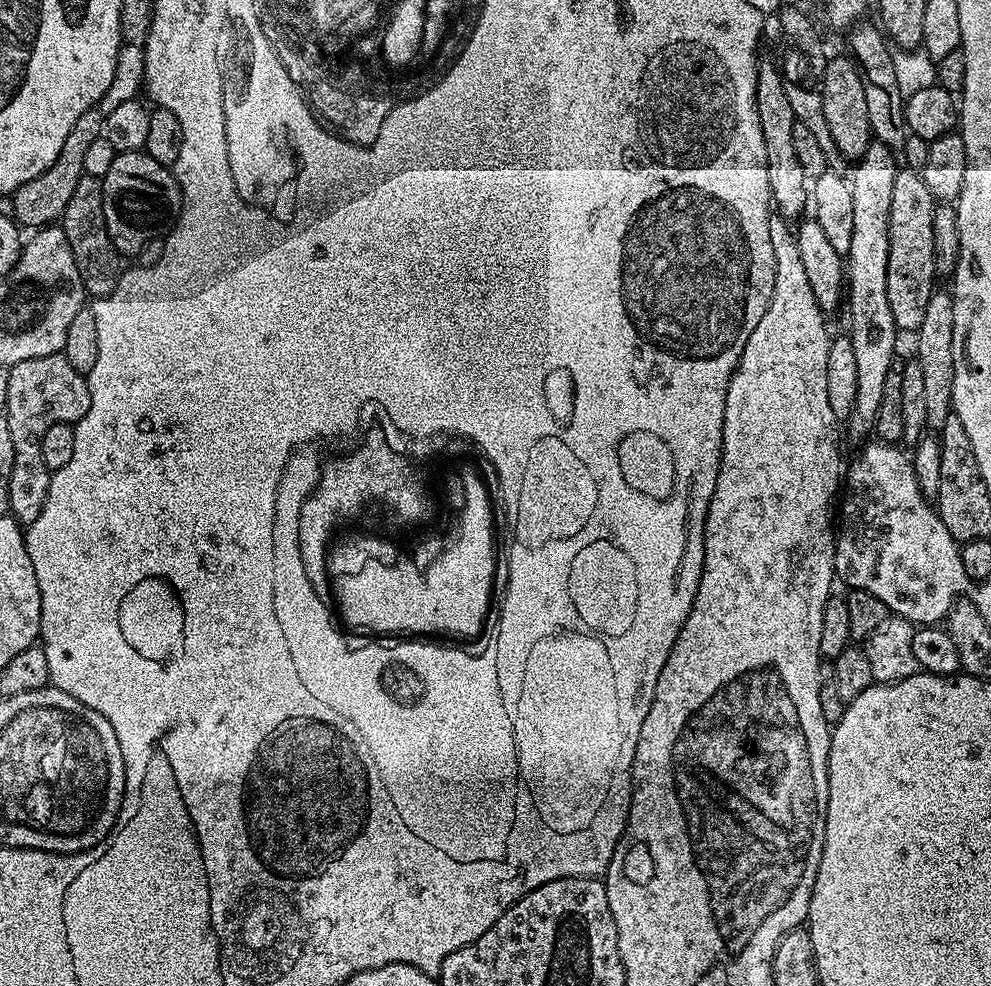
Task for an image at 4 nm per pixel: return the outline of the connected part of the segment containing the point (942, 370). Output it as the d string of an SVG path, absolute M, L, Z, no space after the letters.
M933 291L930 302L926 302L926 318L922 318L922 326L914 334L916 348L920 351L918 363L922 366L922 378L924 379L926 414L928 415L928 428L938 430L946 422L946 418L952 412L952 387L954 386L954 302L951 291Z

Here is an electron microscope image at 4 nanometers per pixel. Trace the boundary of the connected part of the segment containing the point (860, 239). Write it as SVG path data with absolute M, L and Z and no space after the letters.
M873 142L866 154L855 161L853 168L856 169L850 175L854 194L854 235L846 253L846 308L848 304L848 312L852 315L850 335L854 358L858 361L858 395L854 398L854 410L846 421L846 436L859 442L867 441L873 435L878 406L882 406L882 390L886 390L886 374L890 374L895 361L892 359L896 356L898 329L894 314L890 314L890 302L886 299L886 270L890 262L890 198L894 196L894 178L898 171L892 156L895 156L893 149Z

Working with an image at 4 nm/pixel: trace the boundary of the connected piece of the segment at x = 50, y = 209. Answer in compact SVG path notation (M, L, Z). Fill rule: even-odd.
M99 107L86 110L78 122L74 122L74 130L66 134L66 142L62 142L62 150L58 158L38 178L30 178L30 182L23 184L17 192L12 193L10 197L11 215L14 217L17 225L25 229L39 230L52 225L63 217L66 210L66 202L70 202L70 197L74 195L74 186L78 186L80 177L85 175L84 159L88 156L88 151L95 146L96 140L101 139L104 130L104 118Z

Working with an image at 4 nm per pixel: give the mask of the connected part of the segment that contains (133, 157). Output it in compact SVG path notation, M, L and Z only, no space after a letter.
M117 152L111 157L108 169L102 175L102 210L106 214L106 230L110 234L112 244L121 257L135 257L137 253L152 238L167 237L176 220L180 216L180 207L184 205L184 197L180 194L180 184L176 173L171 167L162 162L154 162L147 152Z

